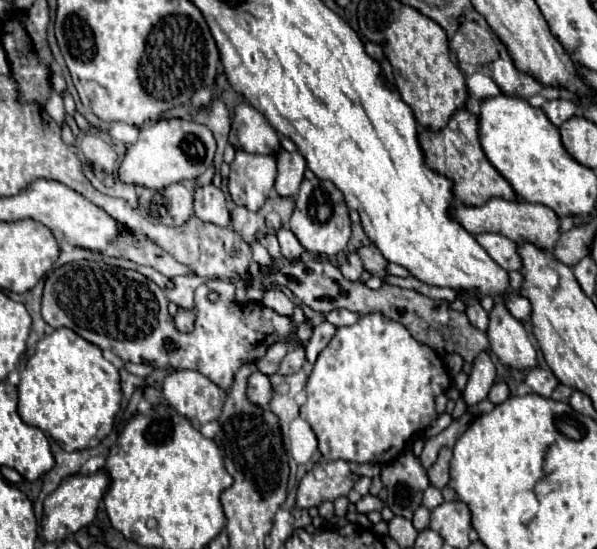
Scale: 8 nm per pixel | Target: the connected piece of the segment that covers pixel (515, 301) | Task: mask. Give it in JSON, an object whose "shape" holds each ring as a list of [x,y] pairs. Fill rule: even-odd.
{"shape":[[[520,296],[510,298],[510,300],[506,300],[506,306],[508,306],[508,310],[510,310],[518,320],[528,322],[528,318],[530,318],[530,302],[528,302],[526,298],[520,298]]]}

